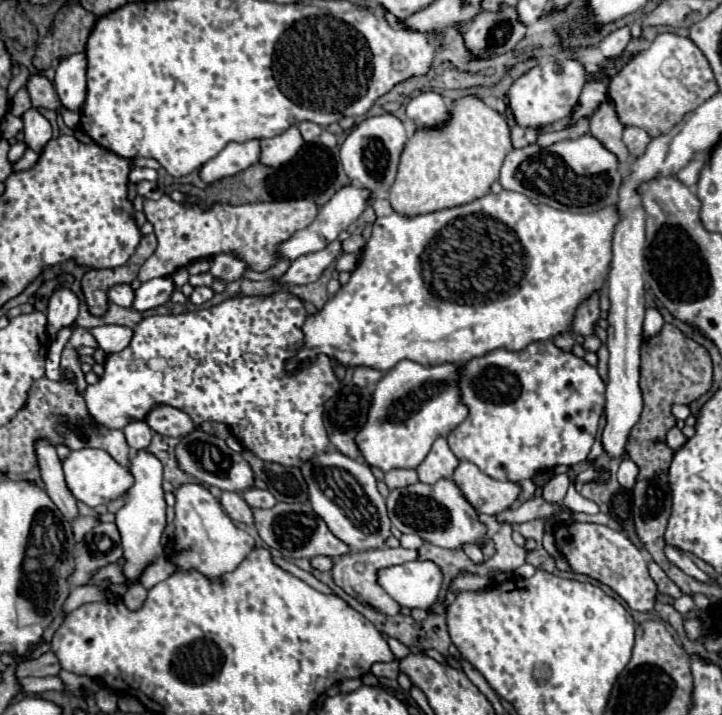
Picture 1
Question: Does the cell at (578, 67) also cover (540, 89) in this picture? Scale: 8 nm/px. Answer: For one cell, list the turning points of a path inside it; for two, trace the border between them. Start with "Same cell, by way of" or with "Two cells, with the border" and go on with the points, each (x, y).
Same cell, by way of (572, 80)

